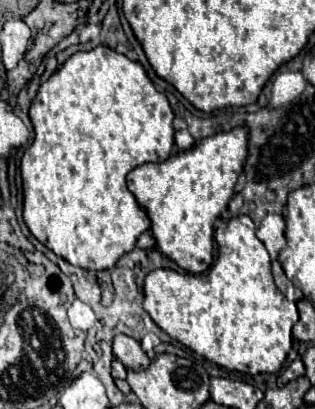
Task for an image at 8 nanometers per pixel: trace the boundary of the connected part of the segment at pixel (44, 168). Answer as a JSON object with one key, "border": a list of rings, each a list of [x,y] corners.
{"border":[[[98,46],[90,52],[76,52],[74,56],[70,56],[38,90],[38,96],[34,100],[34,104],[30,106],[30,120],[34,126],[34,142],[26,148],[24,158],[22,158],[22,182],[24,182],[24,222],[30,228],[30,232],[36,236],[38,242],[42,242],[46,248],[50,248],[56,256],[62,256],[64,260],[68,260],[74,266],[80,266],[84,270],[106,270],[112,268],[116,264],[116,260],[130,252],[136,246],[136,240],[142,232],[146,232],[150,228],[150,222],[146,224],[146,210],[142,206],[138,206],[134,194],[126,188],[126,174],[134,168],[140,166],[144,162],[162,162],[164,158],[168,158],[172,154],[174,148],[174,112],[170,108],[170,102],[164,94],[160,94],[154,84],[150,82],[150,78],[146,76],[142,64],[132,62],[130,58],[126,58],[124,54],[108,48],[108,46]]]}

